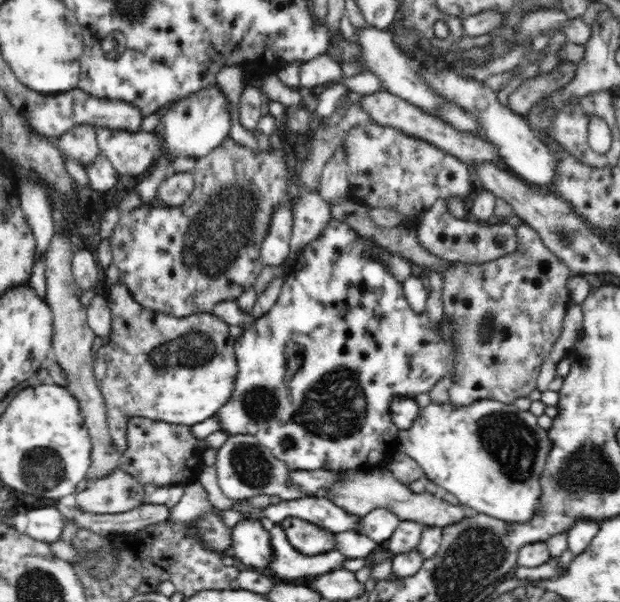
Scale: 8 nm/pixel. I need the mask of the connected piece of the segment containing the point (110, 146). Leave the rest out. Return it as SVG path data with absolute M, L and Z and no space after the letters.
M95 127L101 155L106 156L119 176L137 176L154 166L161 140L154 133Z

